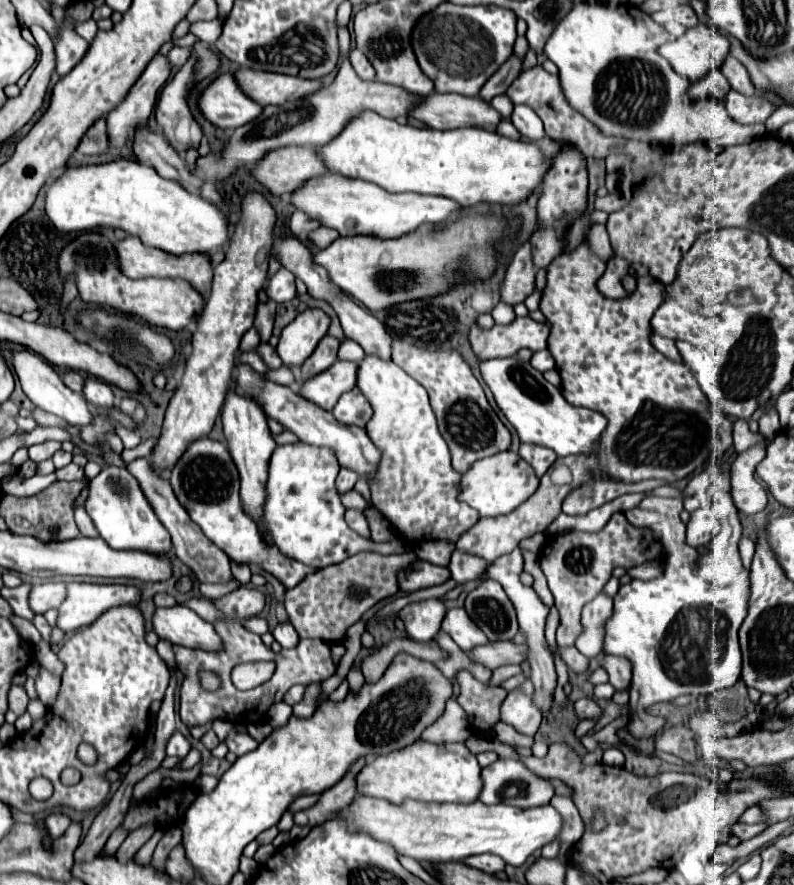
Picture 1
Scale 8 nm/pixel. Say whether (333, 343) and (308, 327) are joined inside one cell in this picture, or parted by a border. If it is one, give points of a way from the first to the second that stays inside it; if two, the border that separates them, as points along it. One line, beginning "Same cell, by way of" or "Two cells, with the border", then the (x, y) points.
Two cells, with the border (297, 372), (306, 362), (306, 359), (313, 355), (314, 349), (327, 334)

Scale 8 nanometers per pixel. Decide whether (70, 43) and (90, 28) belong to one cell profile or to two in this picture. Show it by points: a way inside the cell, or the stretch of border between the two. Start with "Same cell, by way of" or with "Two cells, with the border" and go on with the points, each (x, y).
Two cells, with the border (72, 23), (74, 31), (78, 35), (80, 35), (80, 37), (86, 39), (86, 41), (91, 42)

